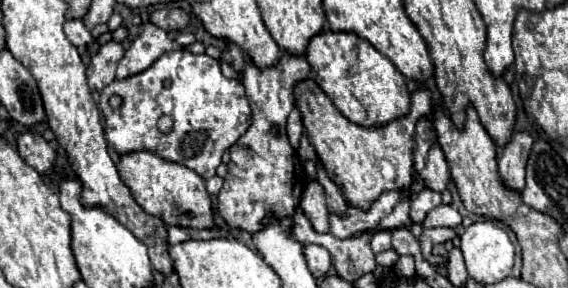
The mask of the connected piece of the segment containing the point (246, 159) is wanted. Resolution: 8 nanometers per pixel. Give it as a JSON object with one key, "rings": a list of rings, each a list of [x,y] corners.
{"rings":[[[283,54],[279,64],[259,70],[253,64],[245,64],[241,76],[249,104],[251,124],[247,132],[233,144],[229,172],[219,192],[219,214],[231,228],[241,228],[249,234],[261,228],[261,220],[267,212],[277,216],[293,214],[307,184],[307,176],[297,152],[291,148],[285,132],[289,112],[295,108],[295,88],[301,80],[311,76],[309,62],[303,56]]]}

